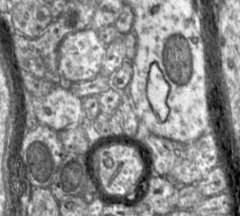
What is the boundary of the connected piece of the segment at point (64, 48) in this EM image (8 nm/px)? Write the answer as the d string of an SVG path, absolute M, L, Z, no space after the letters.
M90 27L66 36L58 50L62 78L75 83L100 75L106 47Z

